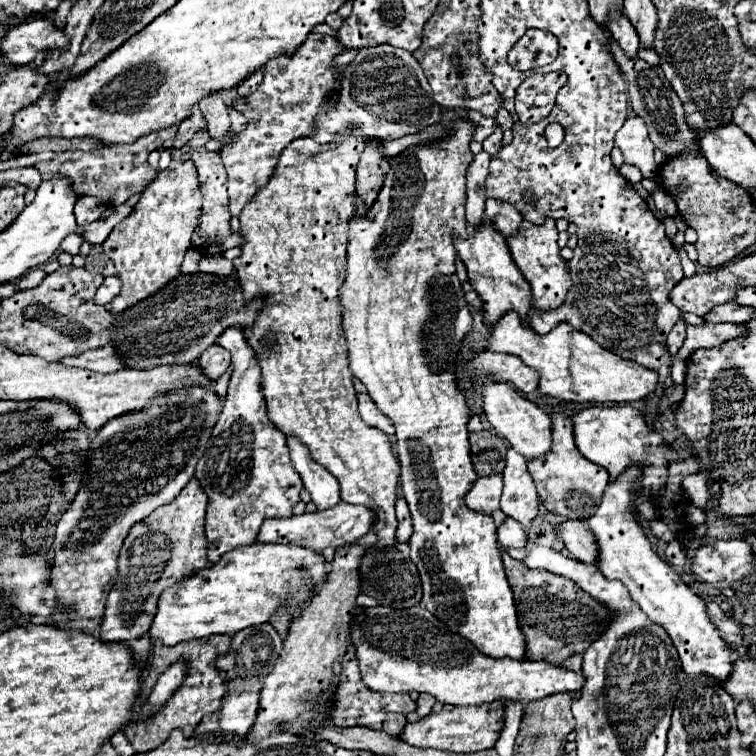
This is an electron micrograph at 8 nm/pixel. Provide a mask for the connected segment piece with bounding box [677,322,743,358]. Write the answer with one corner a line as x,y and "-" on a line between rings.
731,322
727,324
701,324
701,326
687,326
687,338
681,346
679,354
681,358
689,358
699,348
715,348
723,342
737,338
743,332
743,324
735,326

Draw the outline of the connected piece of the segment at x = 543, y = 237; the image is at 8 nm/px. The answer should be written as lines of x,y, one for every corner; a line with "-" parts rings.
547,218
545,224
541,224
541,226
523,220
519,224
517,234
507,238
515,264
523,272
525,280
531,284
533,308
537,308
537,310
551,310
555,306
561,306
563,298
567,296
567,290
571,288
571,274
567,274
567,262
559,256
557,234
559,232
555,228
555,220

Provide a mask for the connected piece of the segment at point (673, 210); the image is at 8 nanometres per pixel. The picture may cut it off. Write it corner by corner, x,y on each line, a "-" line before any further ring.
655,190
651,196
654,199
655,207
658,210
664,211
670,216
678,214
677,206
672,195
663,190

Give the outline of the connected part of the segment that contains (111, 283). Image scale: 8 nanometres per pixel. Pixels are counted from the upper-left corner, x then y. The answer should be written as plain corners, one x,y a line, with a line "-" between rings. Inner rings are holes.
109,276
109,278
105,278
105,282
101,284
101,288
97,290
97,294
95,294
95,302
97,304
109,304
115,296
119,296
119,292
121,292
121,280
117,278
117,276

